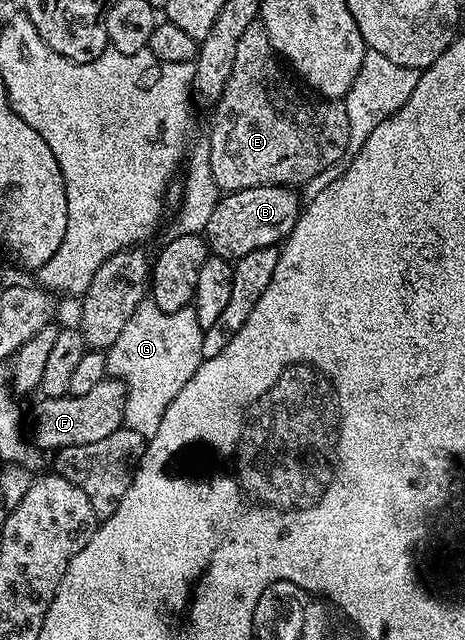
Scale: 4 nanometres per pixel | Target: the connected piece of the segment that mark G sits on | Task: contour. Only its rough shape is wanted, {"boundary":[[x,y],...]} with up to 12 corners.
{"boundary":[[145,302],[106,350],[145,438],[204,361],[192,306]]}

